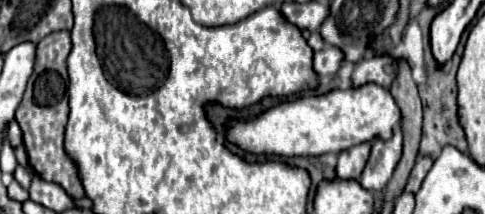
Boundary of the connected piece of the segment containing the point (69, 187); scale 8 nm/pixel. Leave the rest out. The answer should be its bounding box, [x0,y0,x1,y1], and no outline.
[16,30,84,198]

